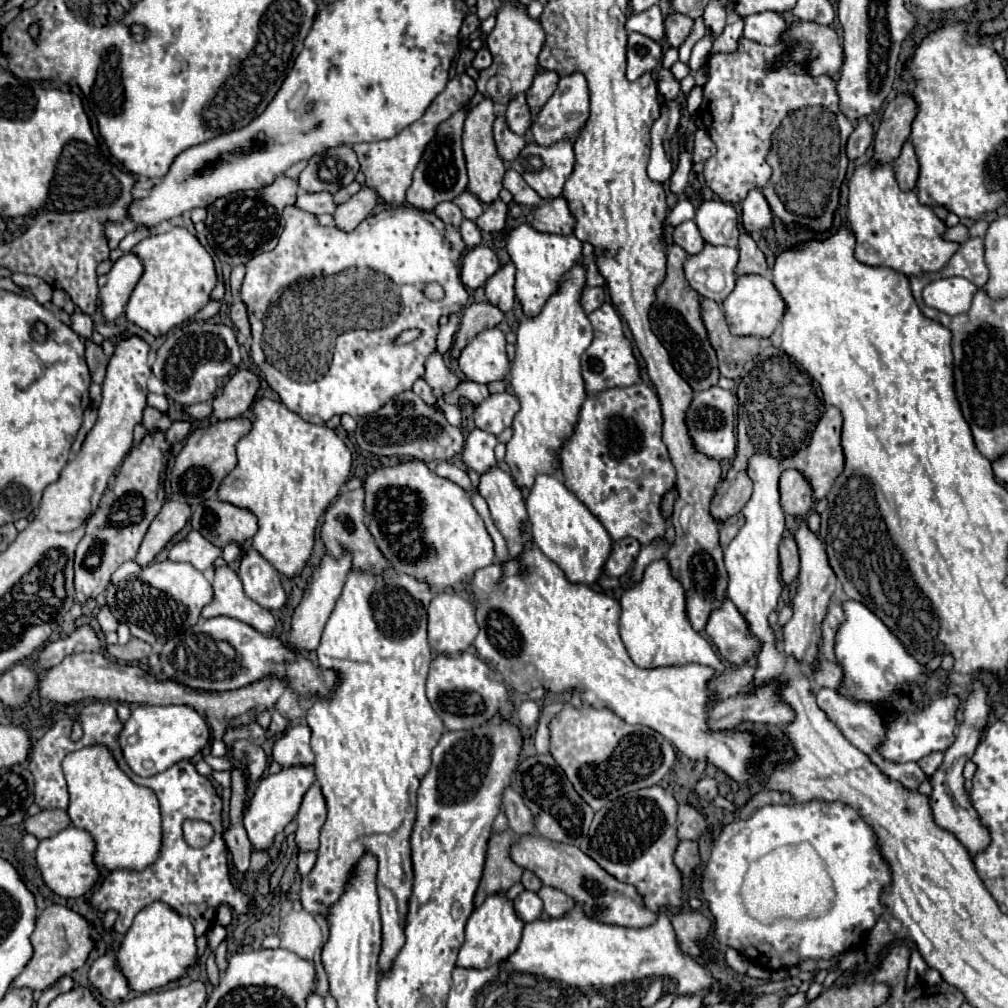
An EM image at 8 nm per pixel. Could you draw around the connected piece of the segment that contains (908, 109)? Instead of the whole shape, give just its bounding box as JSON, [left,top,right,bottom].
[874,93,918,163]

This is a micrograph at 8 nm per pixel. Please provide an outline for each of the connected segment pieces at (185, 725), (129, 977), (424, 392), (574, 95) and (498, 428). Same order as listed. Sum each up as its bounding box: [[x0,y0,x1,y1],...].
[[118,705,208,777],[114,901,196,993],[412,379,442,411],[530,71,588,145],[474,387,520,435]]

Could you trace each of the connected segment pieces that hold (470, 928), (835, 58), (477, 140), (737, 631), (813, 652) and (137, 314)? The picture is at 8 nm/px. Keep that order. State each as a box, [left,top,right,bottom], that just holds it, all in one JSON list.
[[456,897,524,969],[780,21,844,77],[462,99,504,203],[704,599,758,665],[784,523,836,665],[126,227,216,335]]

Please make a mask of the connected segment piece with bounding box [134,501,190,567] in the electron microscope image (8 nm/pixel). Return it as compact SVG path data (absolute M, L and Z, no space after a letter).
M166 501L156 515L156 519L150 523L148 533L144 535L144 541L138 549L138 555L134 561L140 567L146 567L152 563L158 551L166 547L166 543L188 523L190 519L190 507L182 501Z

